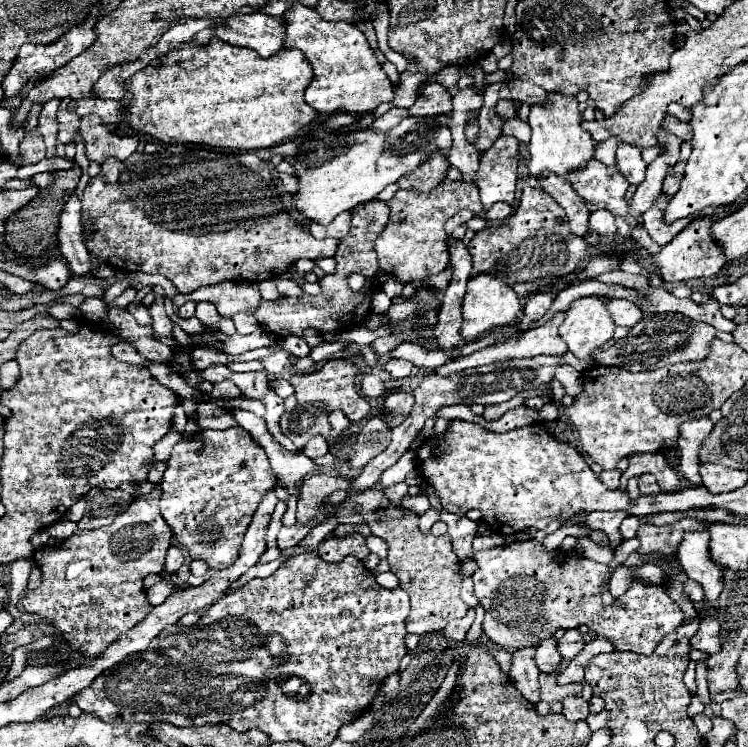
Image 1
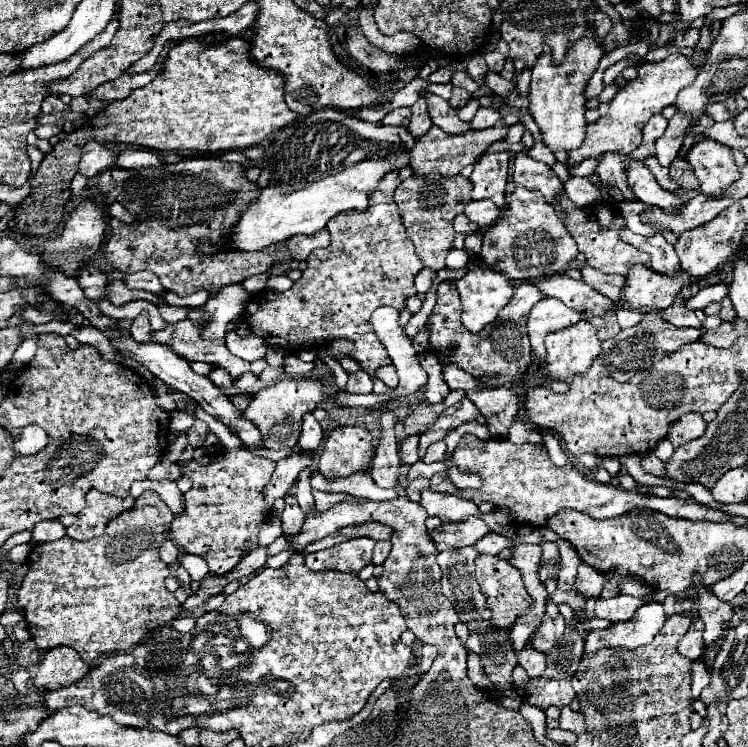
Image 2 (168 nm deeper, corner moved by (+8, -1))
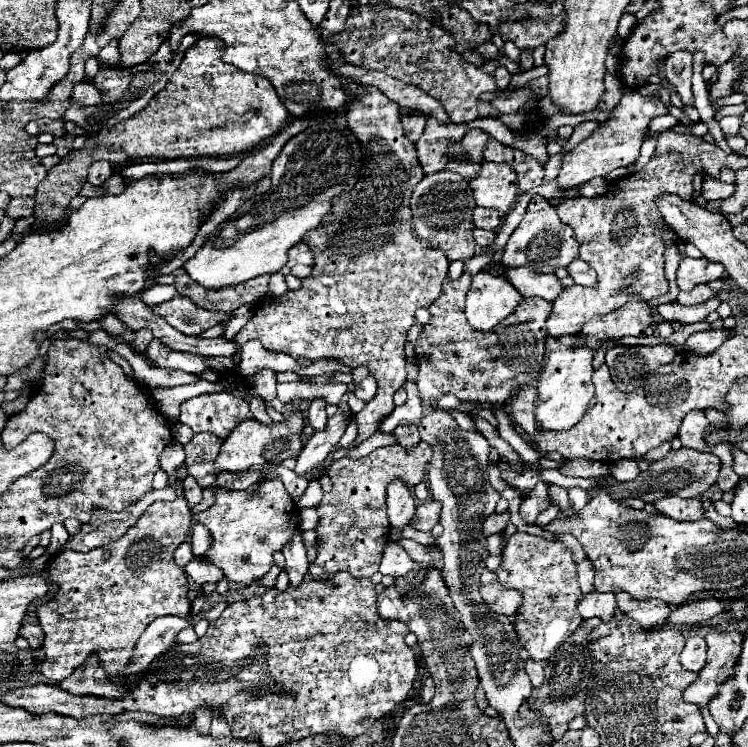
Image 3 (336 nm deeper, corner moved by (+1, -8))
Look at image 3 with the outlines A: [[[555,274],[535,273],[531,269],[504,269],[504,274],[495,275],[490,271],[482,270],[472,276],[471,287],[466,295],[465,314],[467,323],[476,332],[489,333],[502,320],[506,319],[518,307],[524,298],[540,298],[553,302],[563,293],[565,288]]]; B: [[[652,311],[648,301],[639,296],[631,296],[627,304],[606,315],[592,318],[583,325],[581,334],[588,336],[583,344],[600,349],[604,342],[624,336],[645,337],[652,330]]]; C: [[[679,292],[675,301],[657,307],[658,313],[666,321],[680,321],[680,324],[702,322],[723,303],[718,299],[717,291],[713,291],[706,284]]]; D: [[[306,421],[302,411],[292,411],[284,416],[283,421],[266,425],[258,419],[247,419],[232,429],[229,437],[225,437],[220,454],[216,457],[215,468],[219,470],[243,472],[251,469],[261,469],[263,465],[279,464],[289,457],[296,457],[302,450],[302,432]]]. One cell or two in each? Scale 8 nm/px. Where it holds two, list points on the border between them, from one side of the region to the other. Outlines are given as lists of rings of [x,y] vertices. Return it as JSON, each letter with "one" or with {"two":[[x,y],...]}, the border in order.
{"A":{"two":[[504,274],[505,278],[524,297]]},"B":"one","C":{"two":[[716,297],[712,296],[701,303],[691,305],[675,301]]},"D":"one"}

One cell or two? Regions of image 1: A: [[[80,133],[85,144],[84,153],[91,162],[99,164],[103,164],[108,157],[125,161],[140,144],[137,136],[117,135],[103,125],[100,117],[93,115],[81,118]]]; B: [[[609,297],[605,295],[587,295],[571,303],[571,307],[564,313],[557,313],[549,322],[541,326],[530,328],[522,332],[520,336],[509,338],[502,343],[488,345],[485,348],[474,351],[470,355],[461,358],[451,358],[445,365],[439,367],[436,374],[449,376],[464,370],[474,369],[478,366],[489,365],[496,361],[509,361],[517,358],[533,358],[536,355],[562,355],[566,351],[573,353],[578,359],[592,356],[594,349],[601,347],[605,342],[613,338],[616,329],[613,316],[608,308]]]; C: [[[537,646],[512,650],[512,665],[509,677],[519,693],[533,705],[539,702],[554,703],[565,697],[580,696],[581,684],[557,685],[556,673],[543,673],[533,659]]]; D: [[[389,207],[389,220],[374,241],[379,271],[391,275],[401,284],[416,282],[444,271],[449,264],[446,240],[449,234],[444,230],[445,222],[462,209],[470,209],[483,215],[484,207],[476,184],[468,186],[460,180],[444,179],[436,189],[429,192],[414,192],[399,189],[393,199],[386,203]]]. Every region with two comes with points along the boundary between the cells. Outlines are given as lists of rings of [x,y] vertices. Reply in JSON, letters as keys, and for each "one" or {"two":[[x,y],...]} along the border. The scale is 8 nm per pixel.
{"A":"one","B":{"two":[[564,313],[557,329],[561,340],[568,349]]},"C":{"two":[[540,672],[537,682],[542,701]]},"D":"one"}

